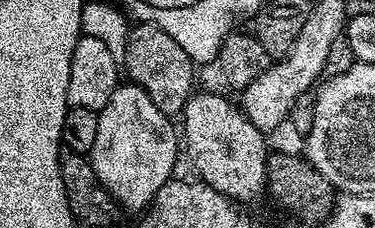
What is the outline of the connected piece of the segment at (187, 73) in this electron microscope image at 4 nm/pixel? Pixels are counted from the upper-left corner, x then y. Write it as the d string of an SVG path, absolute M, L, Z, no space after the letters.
M151 22L133 23L128 29L122 68L123 71L124 68L128 71L127 79L131 83L142 86L142 90L150 94L150 102L154 102L158 110L169 114L183 113L184 104L194 91L192 85L194 65L186 50L182 50L182 46L178 46L178 42L174 42L174 38L166 34L166 30Z

